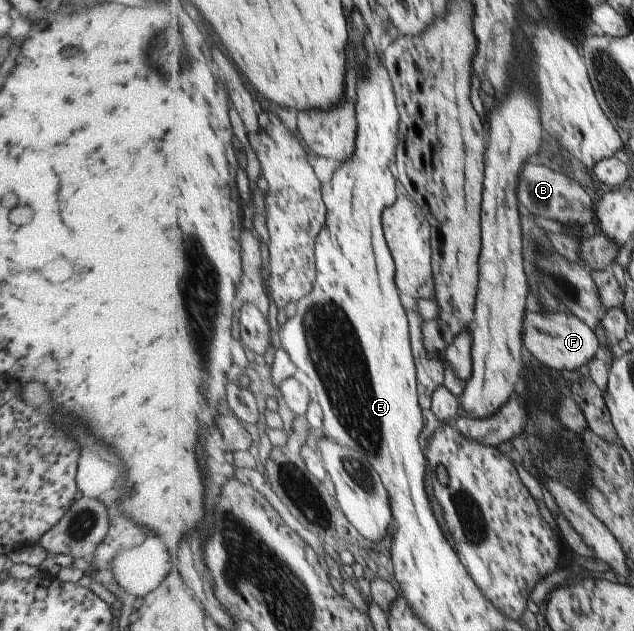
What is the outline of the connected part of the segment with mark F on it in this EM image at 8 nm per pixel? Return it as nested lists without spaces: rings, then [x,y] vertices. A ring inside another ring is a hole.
[[[566,309],[552,312],[528,312],[526,314],[526,336],[524,344],[526,348],[542,362],[544,366],[562,372],[572,370],[578,372],[582,366],[586,366],[598,354],[600,342],[596,338],[593,329],[581,318],[568,312]]]

